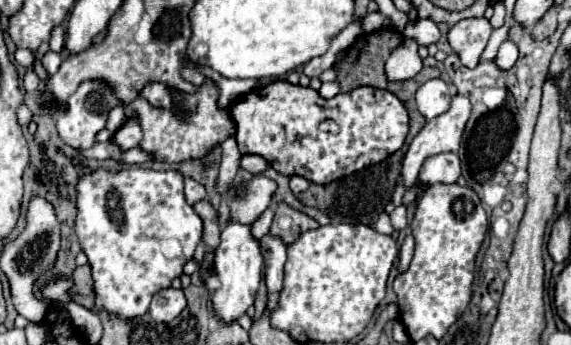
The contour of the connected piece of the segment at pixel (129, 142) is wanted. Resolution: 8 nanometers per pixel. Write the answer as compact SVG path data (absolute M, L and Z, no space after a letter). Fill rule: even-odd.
M128 117L122 127L112 135L112 143L120 147L120 151L128 151L134 149L136 145L140 145L142 141L142 127L140 127L140 119L138 117Z

